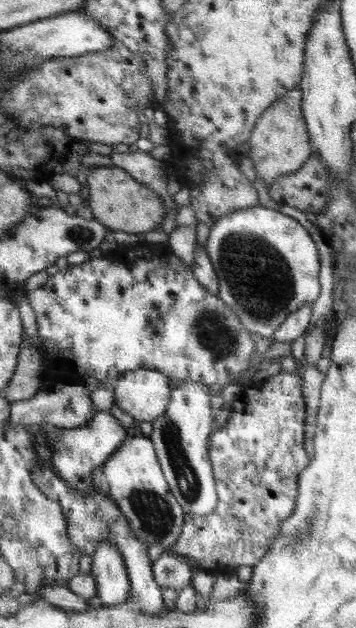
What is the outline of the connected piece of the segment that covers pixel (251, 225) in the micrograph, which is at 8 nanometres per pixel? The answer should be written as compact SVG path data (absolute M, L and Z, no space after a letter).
M258 204L223 216L210 228L205 246L217 271L219 297L237 313L250 332L255 332L260 337L272 337L290 314L312 305L320 294L320 258L314 240L296 219L278 210Z

